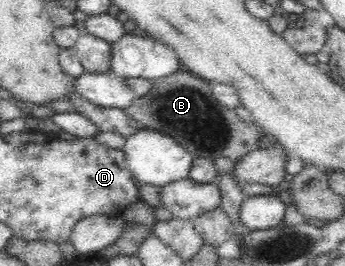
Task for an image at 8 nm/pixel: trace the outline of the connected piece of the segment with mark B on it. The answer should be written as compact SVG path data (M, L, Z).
M178 70L162 77L160 82L152 86L150 94L144 98L135 98L124 111L136 119L142 128L172 136L194 158L227 156L236 163L242 156L258 149L258 140L265 134L258 124L242 121L235 109L221 105L214 97L209 81L198 78L197 74L188 70Z

